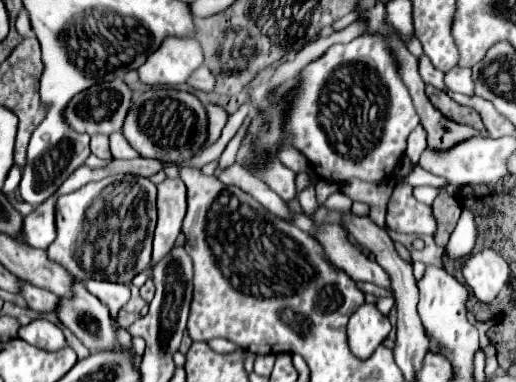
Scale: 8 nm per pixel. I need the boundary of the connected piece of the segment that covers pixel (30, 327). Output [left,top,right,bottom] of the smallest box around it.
[19,318,67,352]

